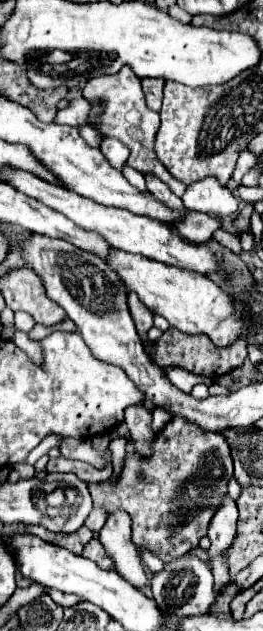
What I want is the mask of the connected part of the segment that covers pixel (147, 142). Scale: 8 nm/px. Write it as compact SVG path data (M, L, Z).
M121 68L117 74L111 74L111 76L91 78L87 82L87 86L83 88L83 96L91 102L105 100L105 114L103 114L103 124L101 124L103 136L119 138L125 146L129 146L131 168L137 168L143 174L147 172L147 174L159 176L165 184L171 186L172 192L179 197L185 193L187 186L173 180L173 176L167 172L167 168L163 168L163 164L155 156L153 146L155 146L155 136L159 130L159 114L147 108L145 94L141 90L141 80L129 68Z

